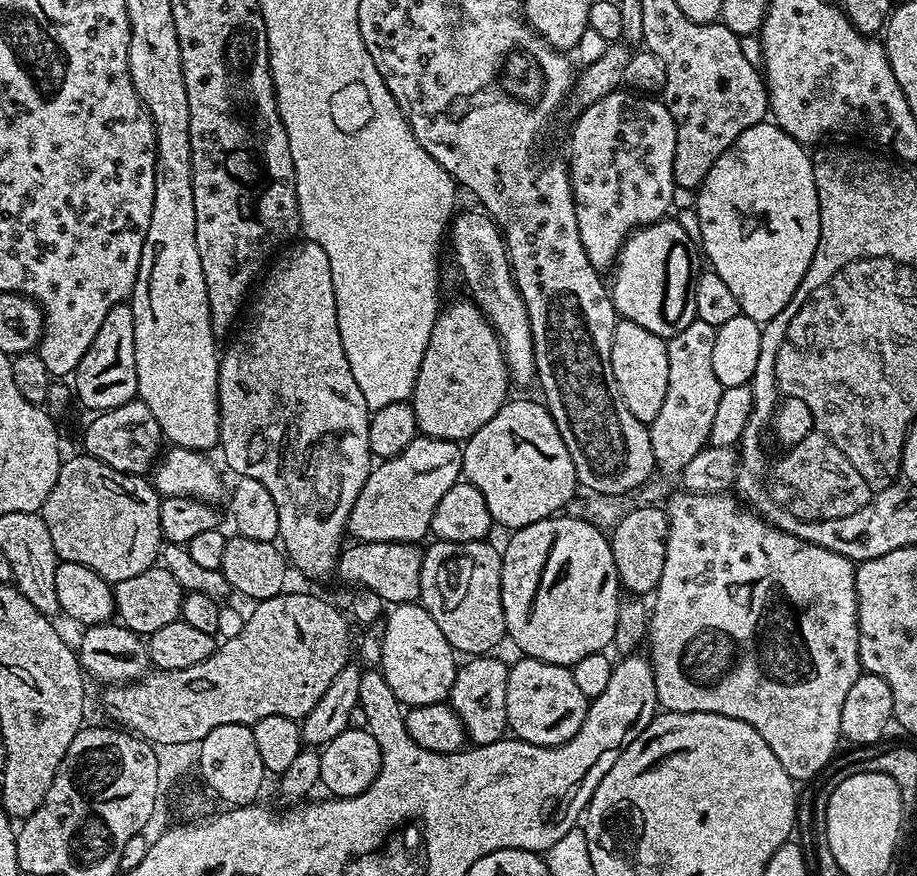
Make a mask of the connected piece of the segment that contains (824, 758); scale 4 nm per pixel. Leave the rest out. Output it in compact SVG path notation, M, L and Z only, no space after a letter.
M679 490L666 500L668 533L666 534L666 558L662 566L662 578L658 582L654 599L650 604L646 659L652 666L657 705L666 712L705 712L722 714L726 718L738 718L746 722L766 738L766 746L774 750L778 762L797 782L816 776L832 760L836 747L842 744L839 723L842 704L850 686L860 674L858 654L858 602L856 601L857 565L834 550L826 550L821 544L800 540L793 532L784 532L775 524L769 524L763 515L743 508L732 494L700 496L697 492Z

